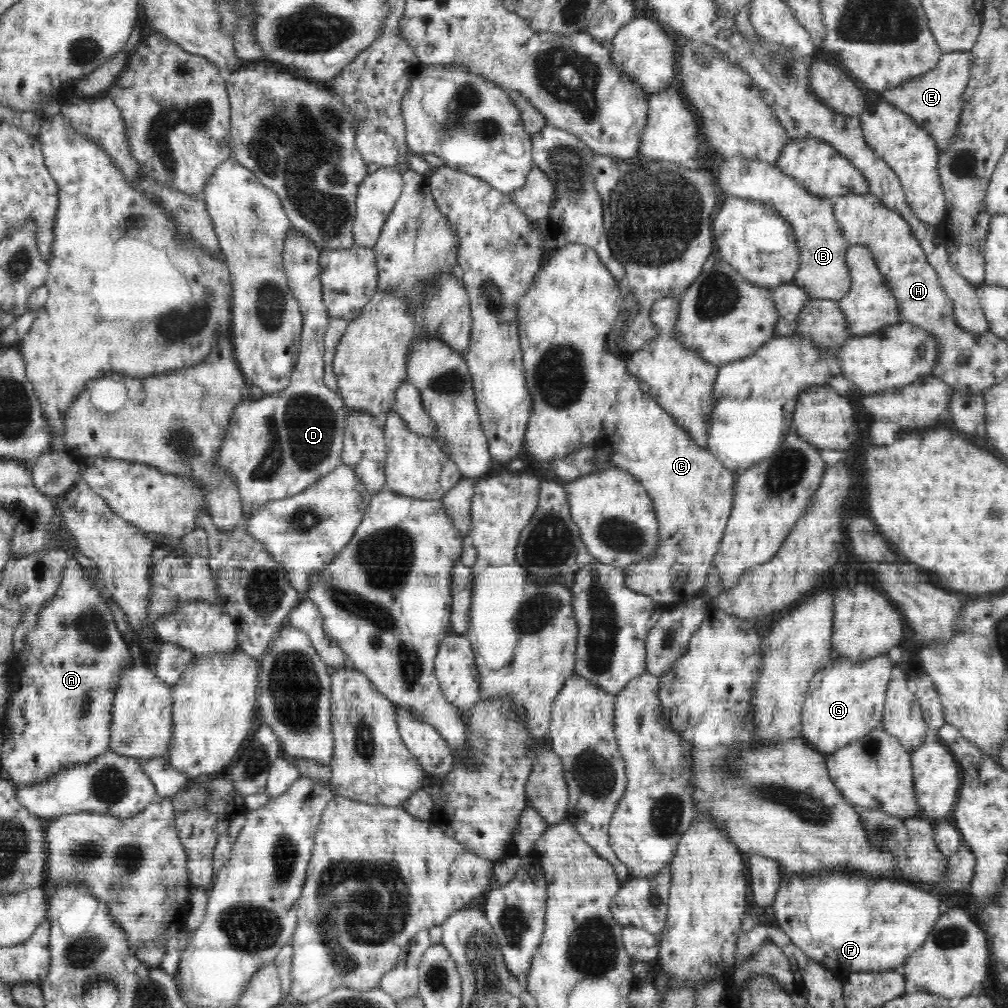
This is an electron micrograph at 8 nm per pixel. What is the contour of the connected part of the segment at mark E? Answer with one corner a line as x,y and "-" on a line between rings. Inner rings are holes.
971,51
943,53
938,64
930,72
902,82
902,85
892,90
882,91
882,96
884,101
904,111
910,119
920,125
920,128
927,130
936,141
939,152
942,152
952,144
952,138
958,130
958,122
964,106
963,94
971,78
971,66

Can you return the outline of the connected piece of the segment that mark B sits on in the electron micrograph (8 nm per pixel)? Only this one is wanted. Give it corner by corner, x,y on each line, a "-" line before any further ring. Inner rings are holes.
739,157
724,158
718,166
716,184
722,198
740,197
752,201
762,201
772,205
786,222
792,225
796,242
800,247
800,268
791,282
806,289
811,299
838,301
850,290
850,271
846,265
848,241
834,217
834,199
818,197
808,193
800,181
788,177
775,165
762,161
752,161

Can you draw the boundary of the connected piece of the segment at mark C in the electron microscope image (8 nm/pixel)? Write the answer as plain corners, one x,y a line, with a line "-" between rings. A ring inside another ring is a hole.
627,373
624,376
622,385
618,390
618,395
616,402
612,405
611,410
605,418
604,425
604,434
606,436
601,439
601,445
605,447
606,450
610,451
610,460
614,467
627,470
636,480
640,481
640,484
647,490
650,499
654,504
654,511
656,511
656,517
658,517
658,548
654,552
654,556
650,558
644,558
642,562
636,562
626,568
622,568
624,571
624,585
632,591
648,595
654,599
654,602
660,603
663,606
675,606
683,603
686,598
693,598
700,589
705,585
705,578
708,576
709,568
711,567
712,561
716,556
717,550
719,549
720,542
724,536
726,530
728,519
730,518
731,510
735,498
735,479
736,476
724,467
724,463
720,462
716,458
715,454
712,454
707,448
702,448
694,441
692,437
688,435
680,426
676,425
676,420
667,410
664,410
660,406
659,402
656,402
648,393
642,392
639,388
639,379

